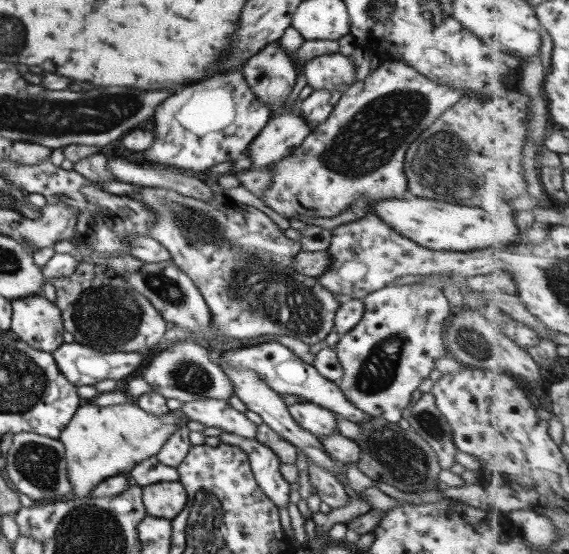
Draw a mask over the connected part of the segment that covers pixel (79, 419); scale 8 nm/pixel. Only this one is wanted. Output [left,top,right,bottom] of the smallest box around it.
[60,401,189,497]

